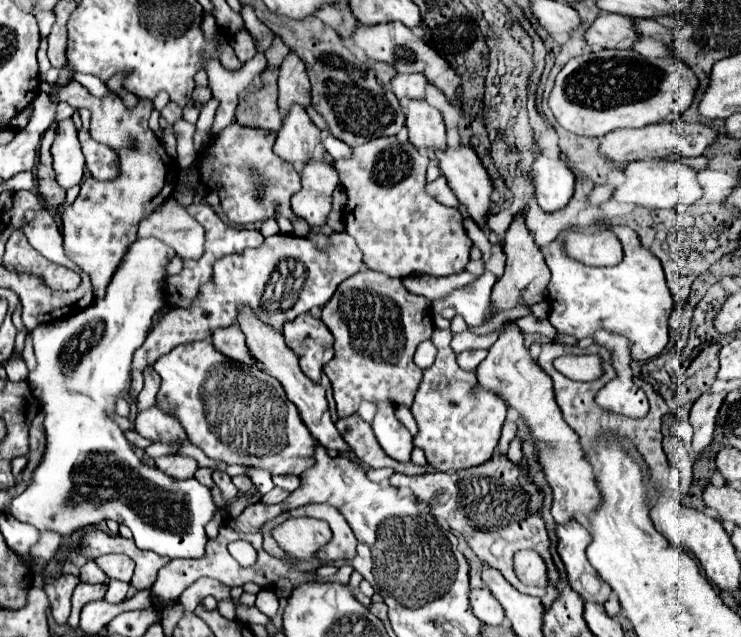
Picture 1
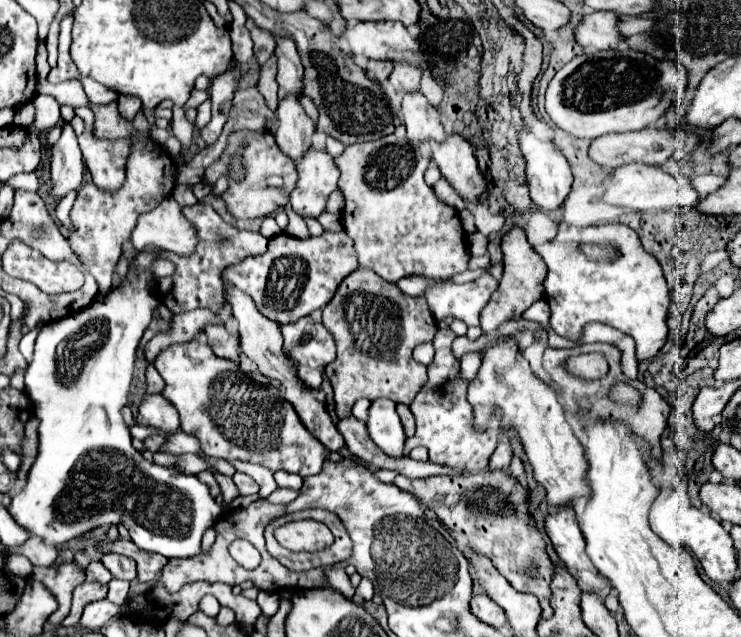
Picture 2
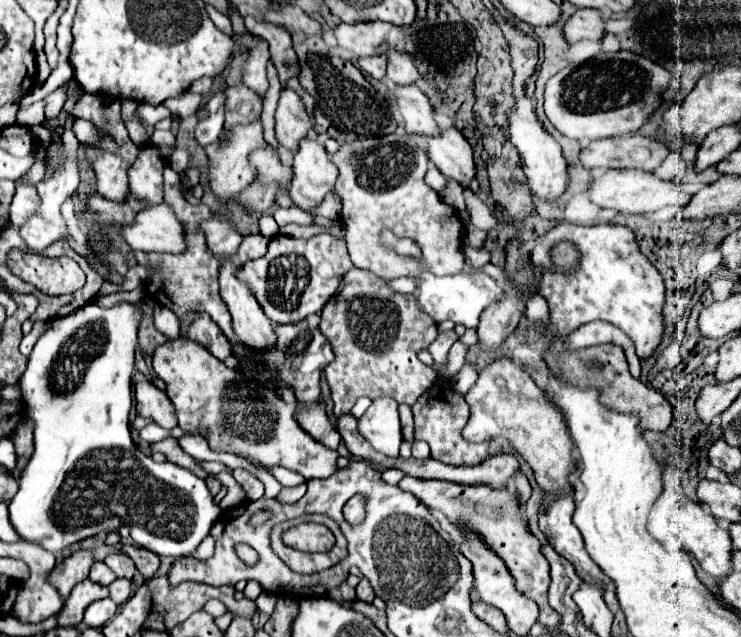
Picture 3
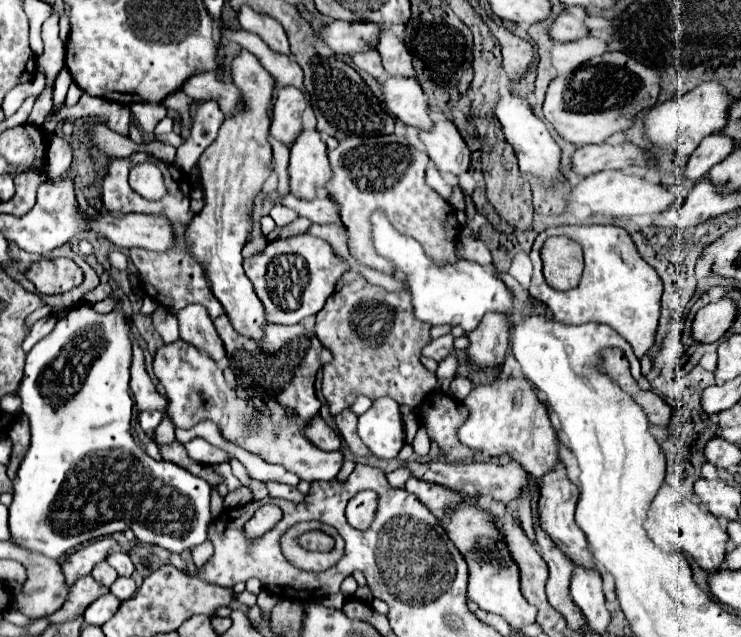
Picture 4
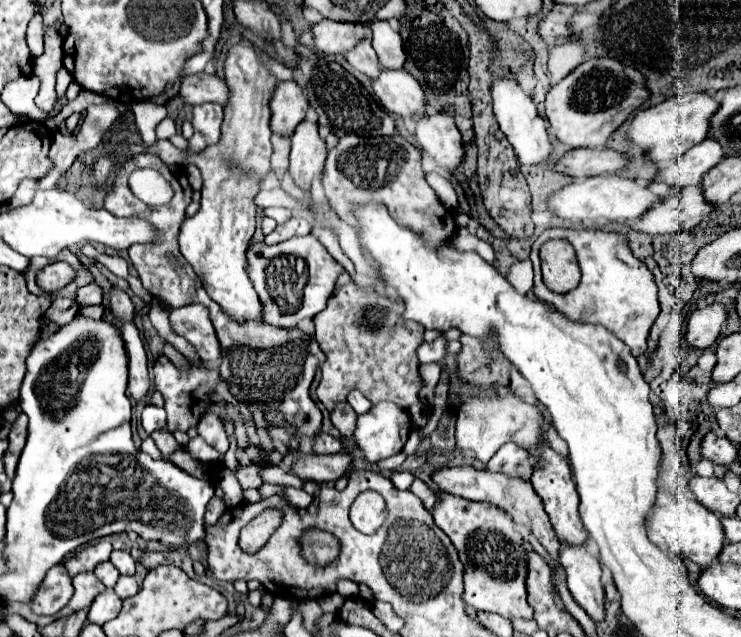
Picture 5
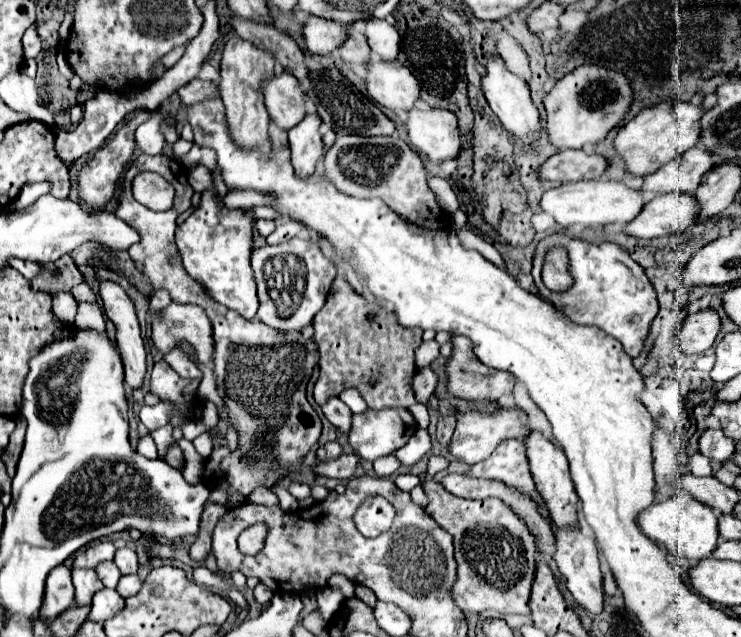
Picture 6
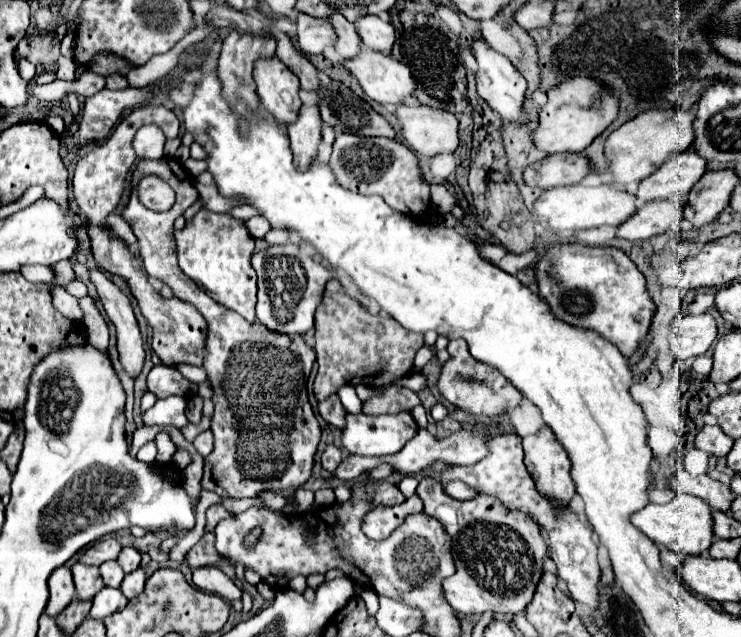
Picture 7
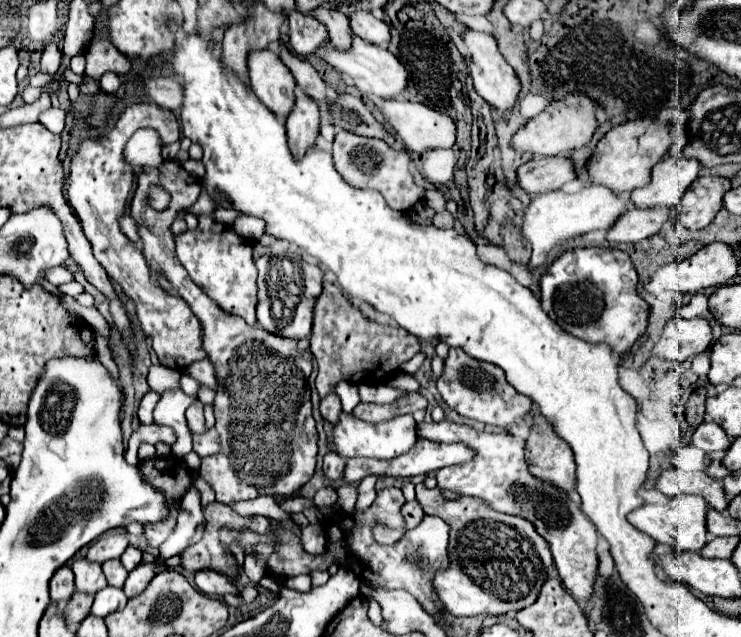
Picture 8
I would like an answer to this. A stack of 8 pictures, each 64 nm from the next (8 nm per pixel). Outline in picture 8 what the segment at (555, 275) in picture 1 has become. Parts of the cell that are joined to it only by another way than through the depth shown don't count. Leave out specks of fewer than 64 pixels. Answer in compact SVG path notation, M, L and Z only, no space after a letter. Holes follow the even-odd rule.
M576 248L552 262L540 280L544 312L568 334L588 342L604 342L614 352L626 352L648 324L648 304L636 292L638 274L628 254L612 248ZM608 290L608 308L604 292Z

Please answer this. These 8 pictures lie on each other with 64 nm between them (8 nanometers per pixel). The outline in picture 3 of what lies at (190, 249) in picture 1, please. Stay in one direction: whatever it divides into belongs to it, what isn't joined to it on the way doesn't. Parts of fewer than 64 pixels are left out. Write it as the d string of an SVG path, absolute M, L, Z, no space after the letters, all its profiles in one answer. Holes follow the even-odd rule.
M166 204L138 212L132 224L118 226L118 234L132 250L170 254L184 252L182 224Z

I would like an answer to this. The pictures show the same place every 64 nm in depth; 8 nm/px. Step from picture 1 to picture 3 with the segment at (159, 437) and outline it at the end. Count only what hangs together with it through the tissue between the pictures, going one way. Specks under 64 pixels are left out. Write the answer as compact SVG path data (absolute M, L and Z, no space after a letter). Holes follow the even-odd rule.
M134 372L134 390L138 414L150 416L158 426L168 426L168 422L176 422L174 406L168 396L158 390L142 372Z

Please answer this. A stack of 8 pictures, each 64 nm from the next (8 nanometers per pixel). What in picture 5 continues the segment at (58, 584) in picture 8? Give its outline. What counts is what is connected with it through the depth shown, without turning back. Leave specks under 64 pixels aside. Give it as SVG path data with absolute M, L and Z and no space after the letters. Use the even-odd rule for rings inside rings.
M56 564L48 570L44 582L40 584L40 590L32 602L32 610L36 614L58 614L72 598L72 592L74 588L68 570L62 564Z

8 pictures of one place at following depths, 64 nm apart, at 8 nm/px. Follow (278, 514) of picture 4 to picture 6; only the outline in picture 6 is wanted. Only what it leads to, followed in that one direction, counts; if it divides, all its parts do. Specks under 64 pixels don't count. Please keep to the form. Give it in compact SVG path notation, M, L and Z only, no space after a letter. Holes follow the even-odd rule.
M254 524L250 528L246 528L240 538L238 538L238 546L244 554L256 554L262 550L264 546L264 538L266 538L268 528L264 524Z

